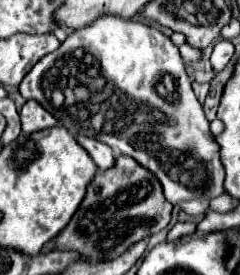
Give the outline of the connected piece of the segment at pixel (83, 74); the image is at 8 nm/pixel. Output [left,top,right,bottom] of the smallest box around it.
[20,16,224,216]

